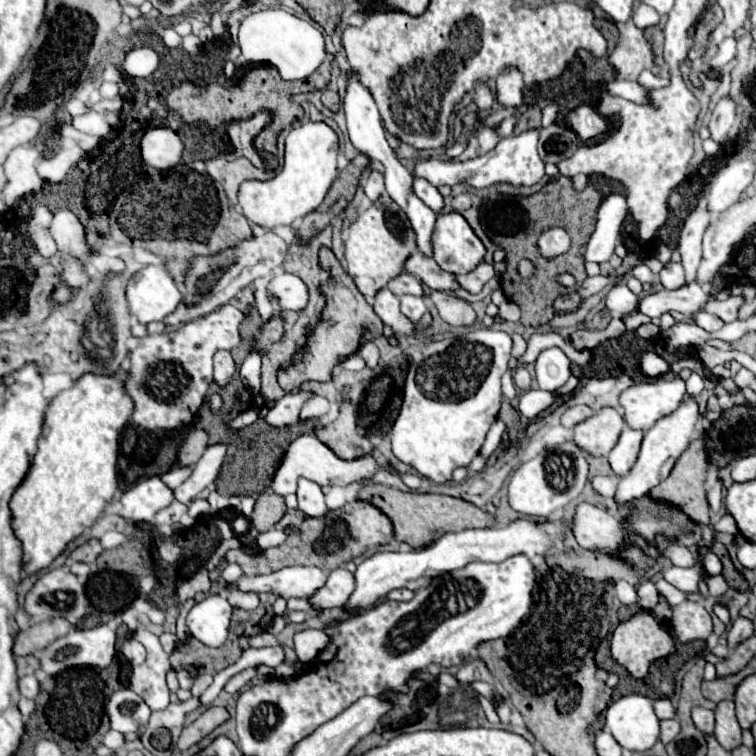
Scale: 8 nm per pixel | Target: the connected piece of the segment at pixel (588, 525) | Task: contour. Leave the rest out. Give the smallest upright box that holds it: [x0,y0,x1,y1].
[572,502,620,550]

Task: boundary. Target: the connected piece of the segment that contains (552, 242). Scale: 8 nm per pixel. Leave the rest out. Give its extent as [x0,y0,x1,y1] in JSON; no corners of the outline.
[536,228,570,260]

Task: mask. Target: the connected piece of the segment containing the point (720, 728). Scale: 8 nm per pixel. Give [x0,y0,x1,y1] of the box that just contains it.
[716,700,742,750]

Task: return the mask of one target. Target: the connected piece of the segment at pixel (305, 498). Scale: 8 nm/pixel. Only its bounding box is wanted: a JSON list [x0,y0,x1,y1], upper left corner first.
[296,478,328,518]

